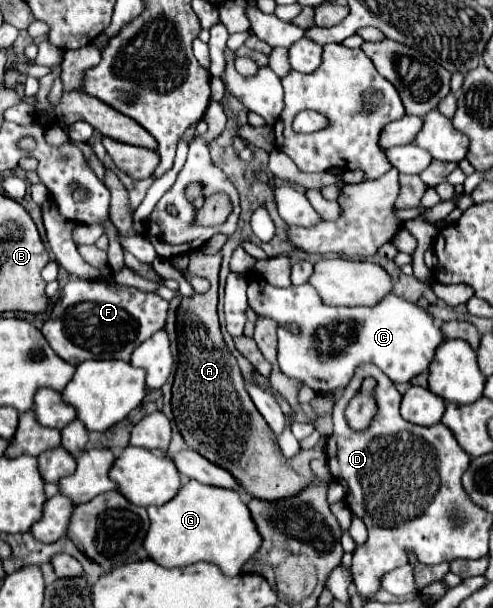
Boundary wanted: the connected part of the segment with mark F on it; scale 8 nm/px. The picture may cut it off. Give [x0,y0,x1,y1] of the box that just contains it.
[43,279,169,361]

